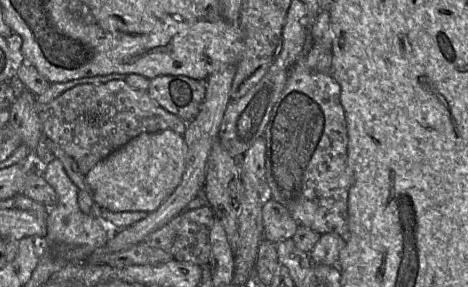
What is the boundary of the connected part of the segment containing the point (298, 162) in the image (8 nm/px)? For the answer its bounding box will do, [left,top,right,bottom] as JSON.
[263,55,351,238]

